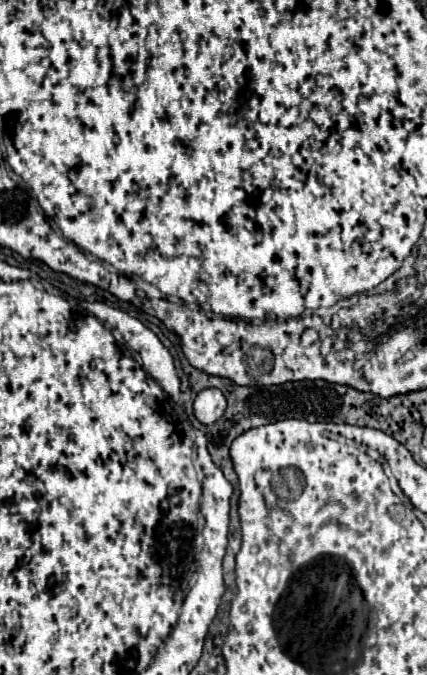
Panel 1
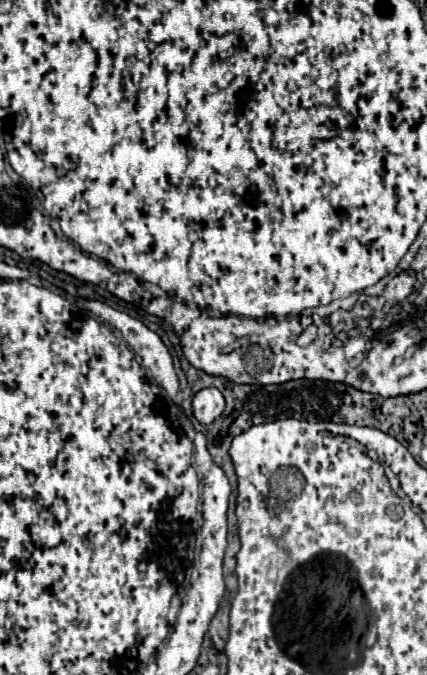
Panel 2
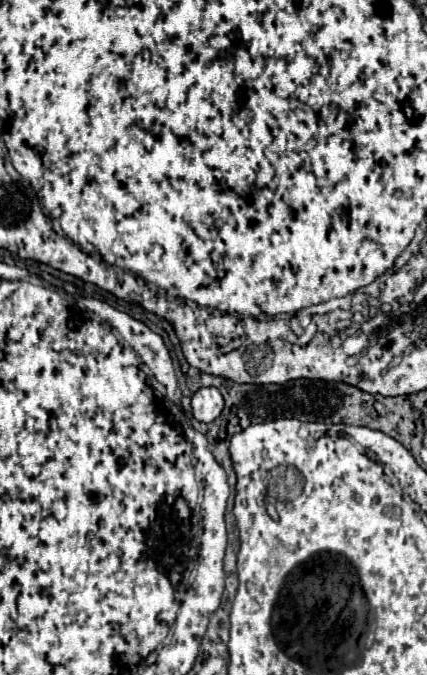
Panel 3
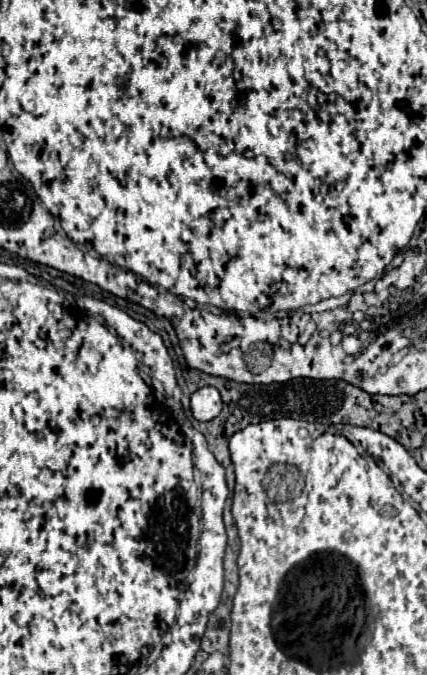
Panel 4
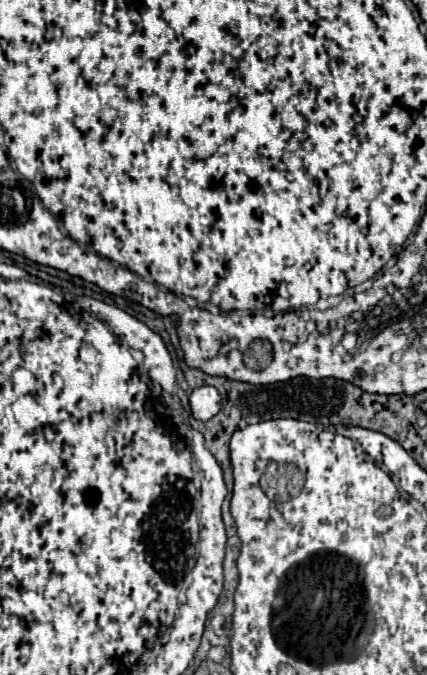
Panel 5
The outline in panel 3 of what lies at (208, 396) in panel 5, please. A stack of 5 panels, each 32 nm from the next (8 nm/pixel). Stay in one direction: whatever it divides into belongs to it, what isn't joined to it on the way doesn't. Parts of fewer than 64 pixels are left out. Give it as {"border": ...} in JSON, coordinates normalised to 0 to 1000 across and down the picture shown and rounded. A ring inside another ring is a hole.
{"border":[[[468,575],[450,587],[450,610],[464,625],[492,628],[525,607],[525,590],[506,575]]]}

